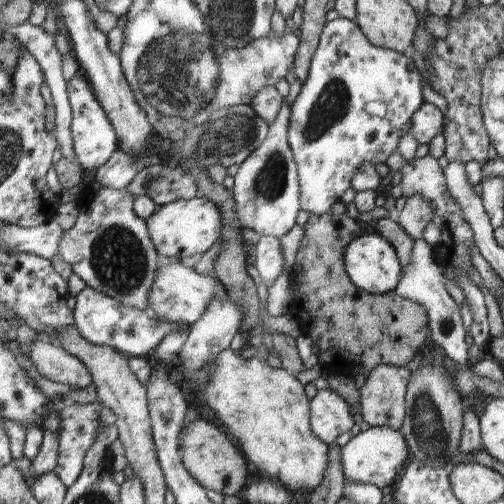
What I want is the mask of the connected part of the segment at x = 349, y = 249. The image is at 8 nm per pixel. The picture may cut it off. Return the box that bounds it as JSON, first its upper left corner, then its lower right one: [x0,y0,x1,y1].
[343,233,403,295]

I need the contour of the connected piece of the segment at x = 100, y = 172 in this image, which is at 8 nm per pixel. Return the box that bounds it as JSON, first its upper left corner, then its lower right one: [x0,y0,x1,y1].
[95,149,139,190]

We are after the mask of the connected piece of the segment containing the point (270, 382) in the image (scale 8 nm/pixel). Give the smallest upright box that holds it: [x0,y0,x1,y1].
[196,348,329,493]

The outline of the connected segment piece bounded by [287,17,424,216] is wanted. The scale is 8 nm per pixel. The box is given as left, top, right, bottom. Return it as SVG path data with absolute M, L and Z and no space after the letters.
M337 17L326 22L310 61L308 76L290 106L287 141L297 164L302 210L318 216L328 212L351 187L352 175L364 161L376 165L396 152L400 141L398 131L424 102L420 77L409 56L370 44L353 21Z

